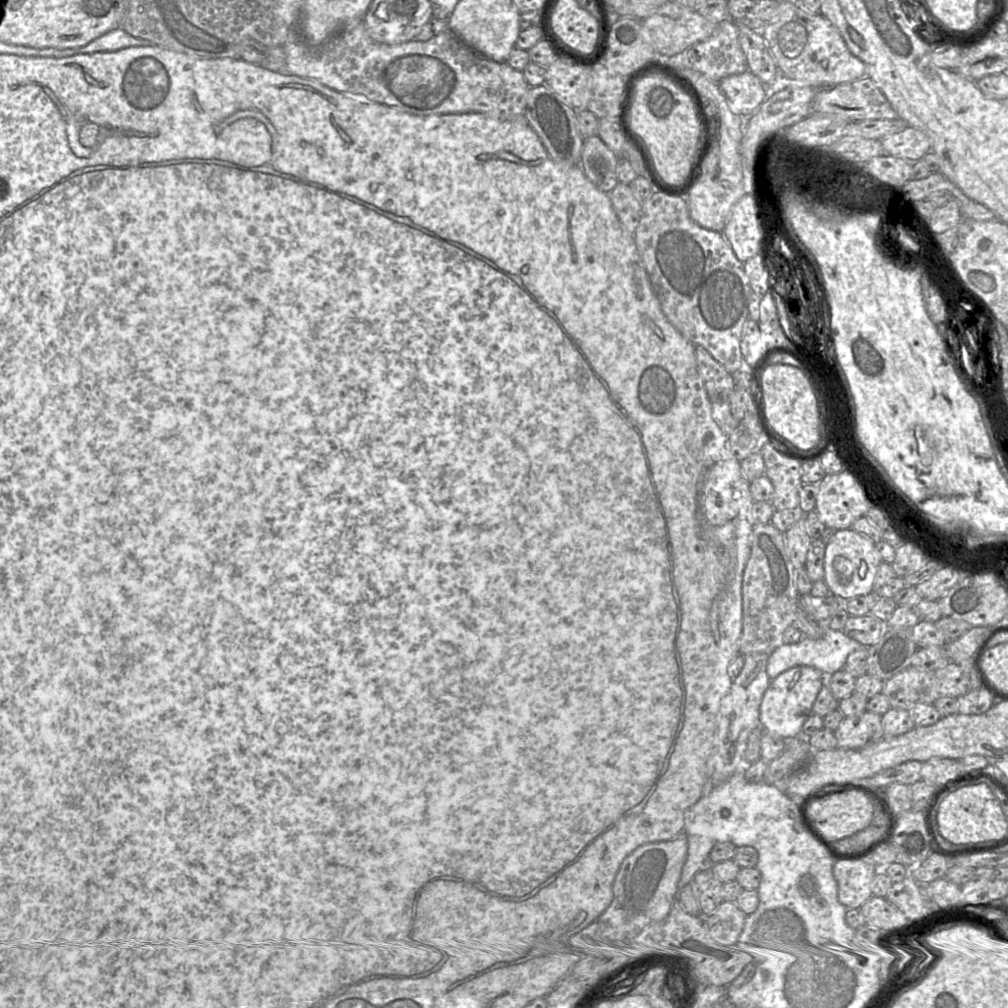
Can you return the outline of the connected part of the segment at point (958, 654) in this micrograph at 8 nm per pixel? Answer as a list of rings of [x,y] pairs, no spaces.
[[[994,626],[970,628],[965,634],[949,641],[944,647],[950,661],[958,664],[968,678],[970,669],[976,667],[980,651],[994,630],[992,627]]]

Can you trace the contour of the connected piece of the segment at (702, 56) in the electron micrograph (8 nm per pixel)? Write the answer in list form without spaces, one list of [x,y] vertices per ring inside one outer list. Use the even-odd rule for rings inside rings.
[[[731,19],[717,25],[713,34],[685,51],[693,69],[712,81],[748,71],[739,29]]]

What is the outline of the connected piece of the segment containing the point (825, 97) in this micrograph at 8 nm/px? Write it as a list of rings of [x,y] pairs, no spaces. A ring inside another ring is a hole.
[[[869,77],[816,91],[811,114],[828,114],[844,120],[892,120],[897,114]]]

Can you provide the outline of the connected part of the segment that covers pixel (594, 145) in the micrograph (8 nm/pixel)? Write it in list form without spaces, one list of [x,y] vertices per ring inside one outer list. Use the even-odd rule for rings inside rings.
[[[597,135],[584,139],[578,165],[585,176],[603,192],[611,192],[617,183],[620,183],[617,178],[618,158]]]

